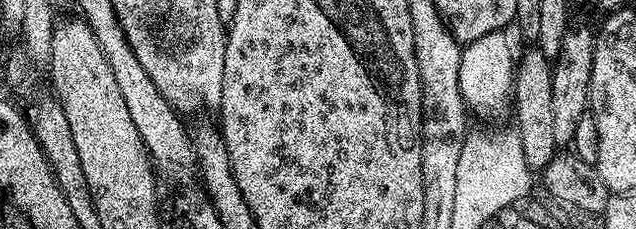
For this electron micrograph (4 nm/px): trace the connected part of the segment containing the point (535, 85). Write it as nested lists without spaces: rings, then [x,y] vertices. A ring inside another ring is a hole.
[[[529,46],[529,51],[519,52],[514,63],[512,80],[512,103],[516,107],[514,134],[522,141],[522,157],[533,169],[543,169],[558,153],[554,141],[554,116],[550,105],[552,84],[552,63],[543,55],[539,46]]]

